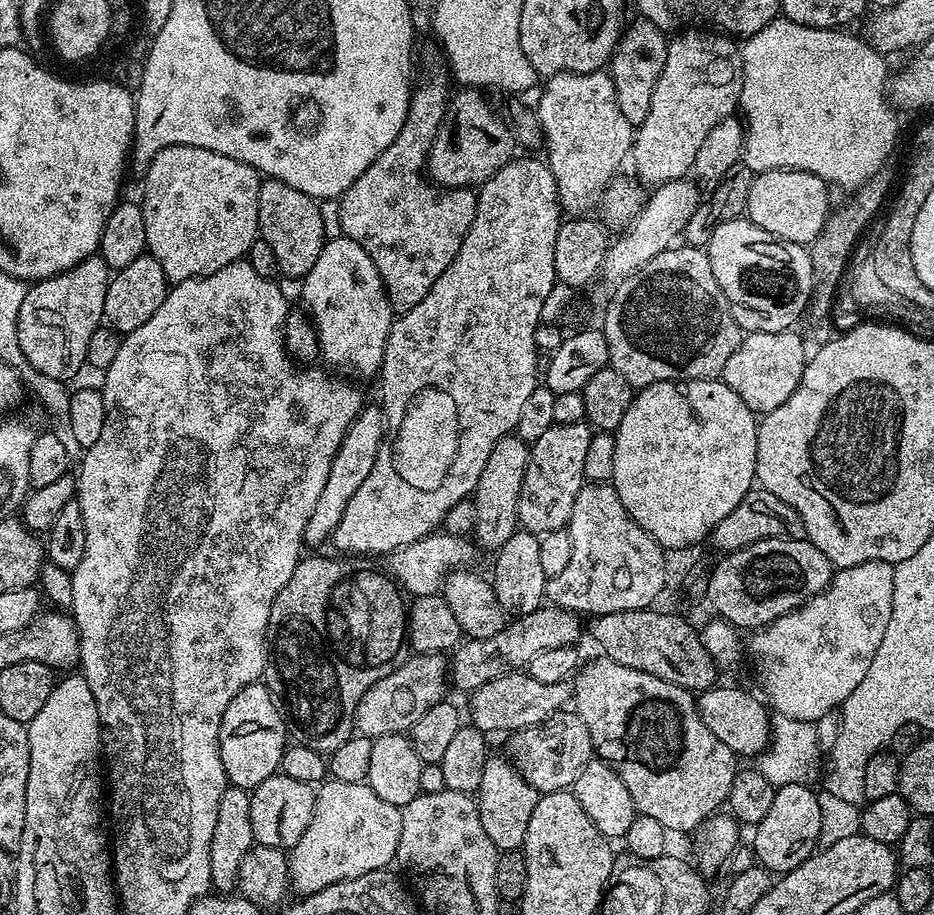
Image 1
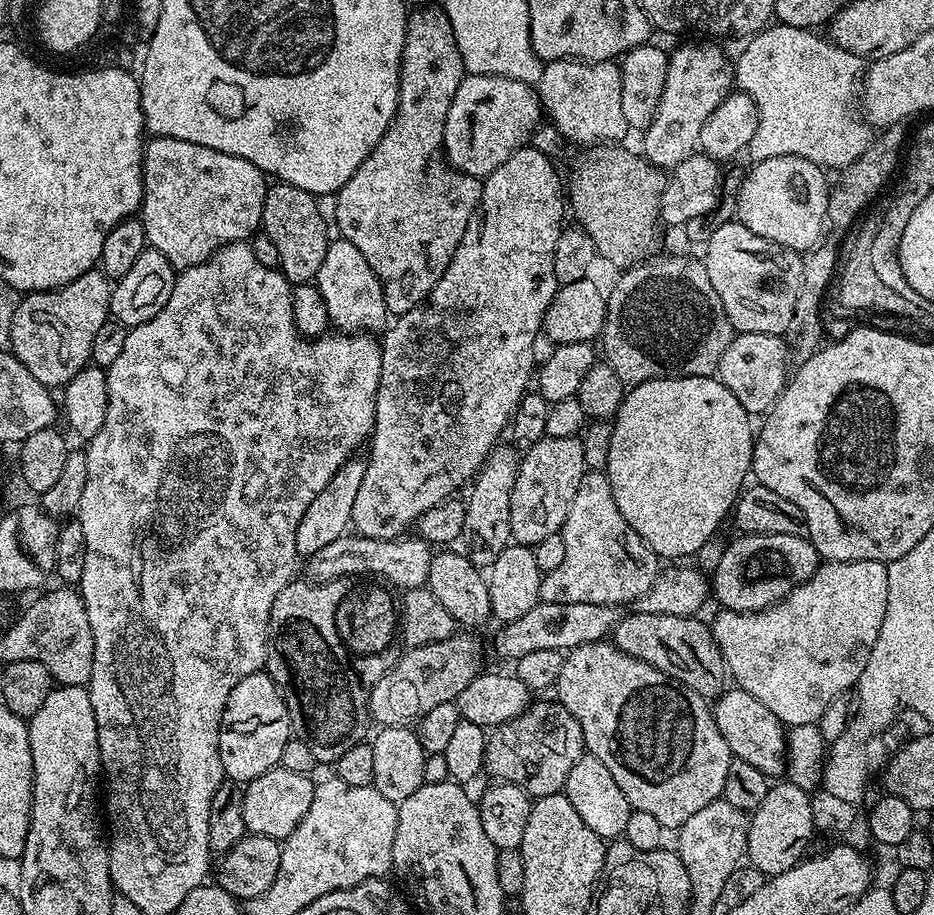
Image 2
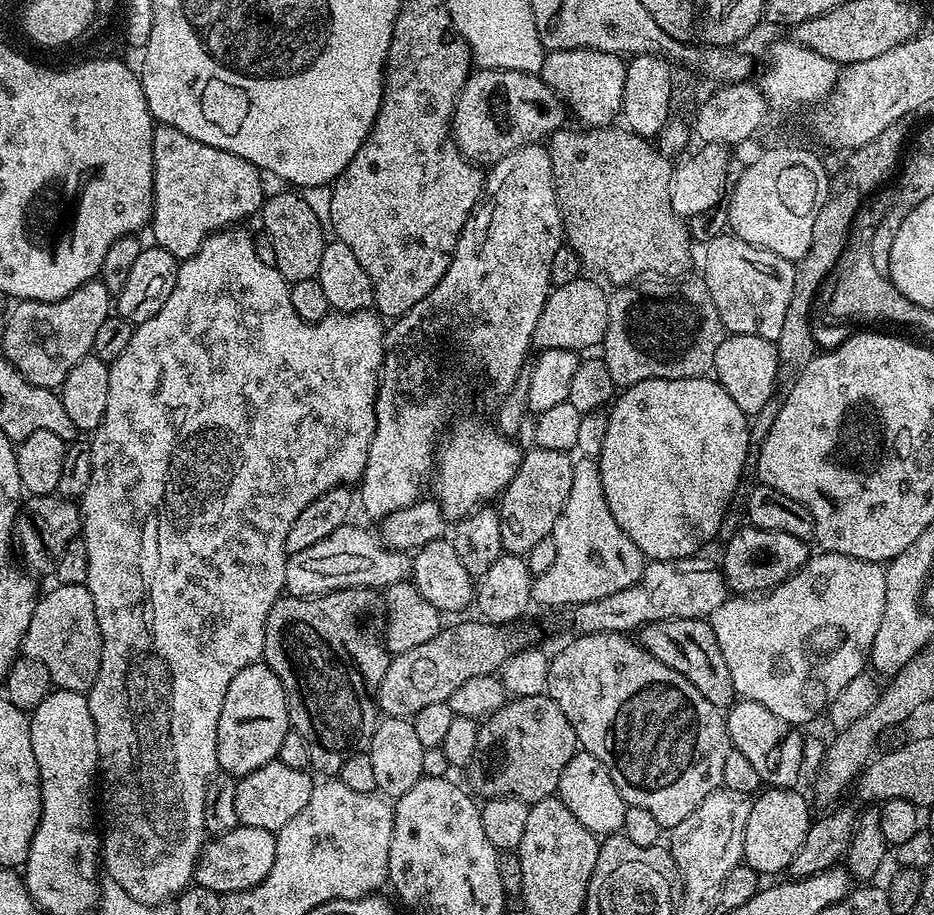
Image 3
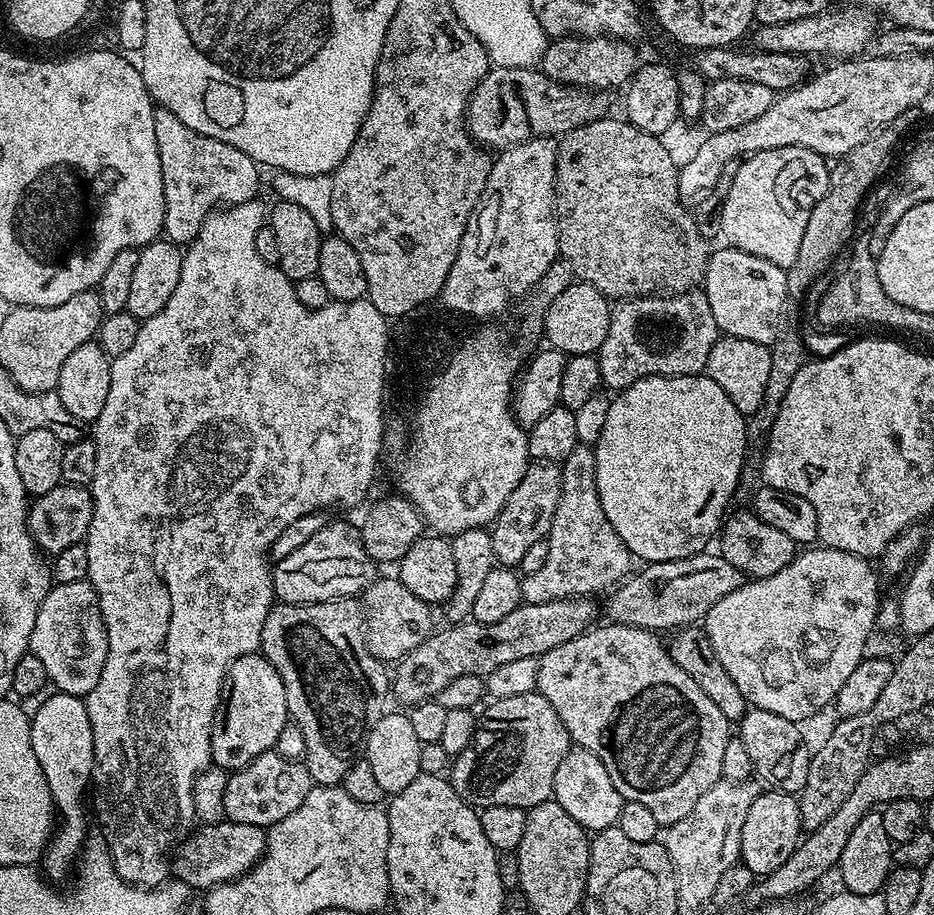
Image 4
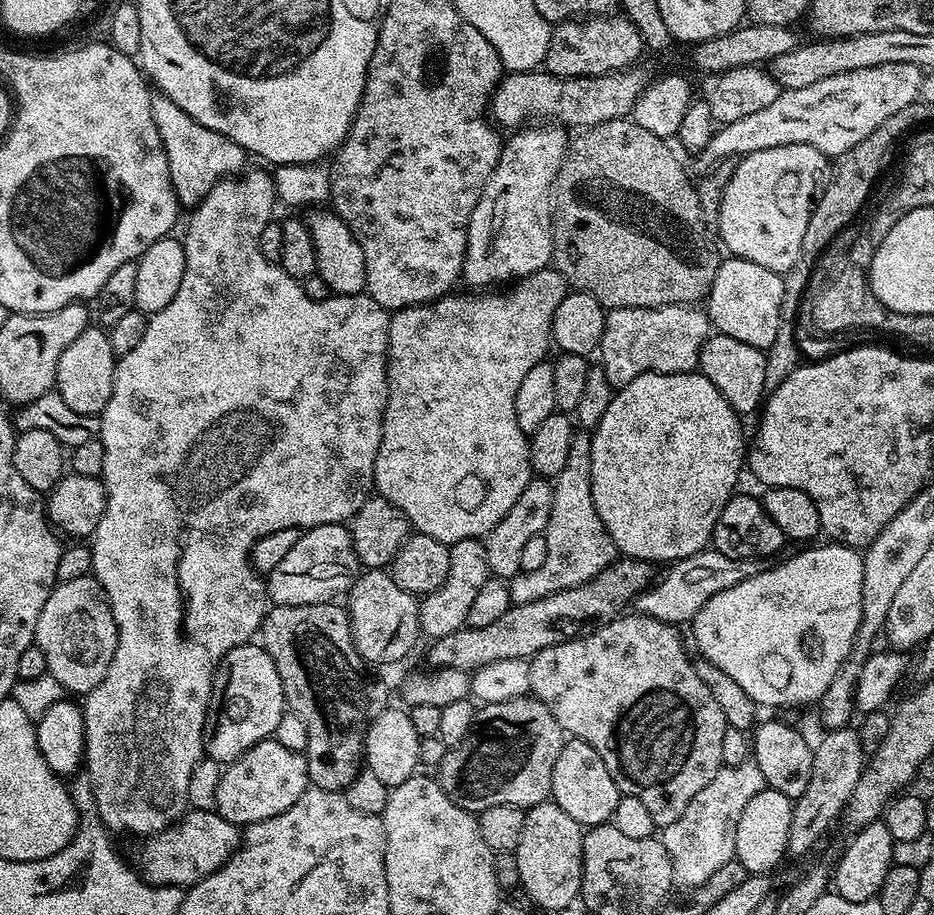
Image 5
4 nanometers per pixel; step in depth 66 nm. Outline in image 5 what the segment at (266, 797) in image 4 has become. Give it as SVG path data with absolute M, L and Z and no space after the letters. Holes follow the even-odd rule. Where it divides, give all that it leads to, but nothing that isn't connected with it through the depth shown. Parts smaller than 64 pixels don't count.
M269 738L250 746L242 758L224 768L218 782L218 798L215 812L226 822L237 826L247 826L274 818L282 810L290 810L298 798L310 787L308 779L308 757L303 752L295 752L282 746L275 738Z

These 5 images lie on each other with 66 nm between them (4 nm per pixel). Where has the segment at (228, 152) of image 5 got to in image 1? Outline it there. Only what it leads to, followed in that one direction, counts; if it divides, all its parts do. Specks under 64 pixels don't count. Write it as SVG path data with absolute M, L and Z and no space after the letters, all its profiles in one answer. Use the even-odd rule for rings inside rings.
M175 144L174 146L166 146L166 150L158 150L158 154L154 154L154 158L147 168L143 169L142 176L144 176L142 207L144 210L144 221L146 222L146 242L148 243L146 252L147 255L153 256L158 264L162 266L162 270L169 282L180 284L183 280L189 280L195 276L209 276L218 270L222 270L222 266L230 266L235 260L243 260L247 257L250 246L260 235L260 227L258 226L258 206L260 205L258 194L260 193L262 177L254 166L250 166L246 162L238 162L234 158L226 158L226 154L214 154L214 150L202 150L198 146Z

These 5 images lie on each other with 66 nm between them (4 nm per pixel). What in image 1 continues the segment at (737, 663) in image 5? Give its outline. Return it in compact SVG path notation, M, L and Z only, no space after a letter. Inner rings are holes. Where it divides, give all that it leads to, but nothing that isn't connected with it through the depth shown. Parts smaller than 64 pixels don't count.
M862 562L858 566L839 569L825 588L807 602L764 628L755 629L746 640L746 660L752 663L752 672L760 683L759 691L766 697L773 713L799 720L821 720L827 712L836 712L843 705L858 682L866 678L870 661L886 625L894 602L894 567L886 562Z

